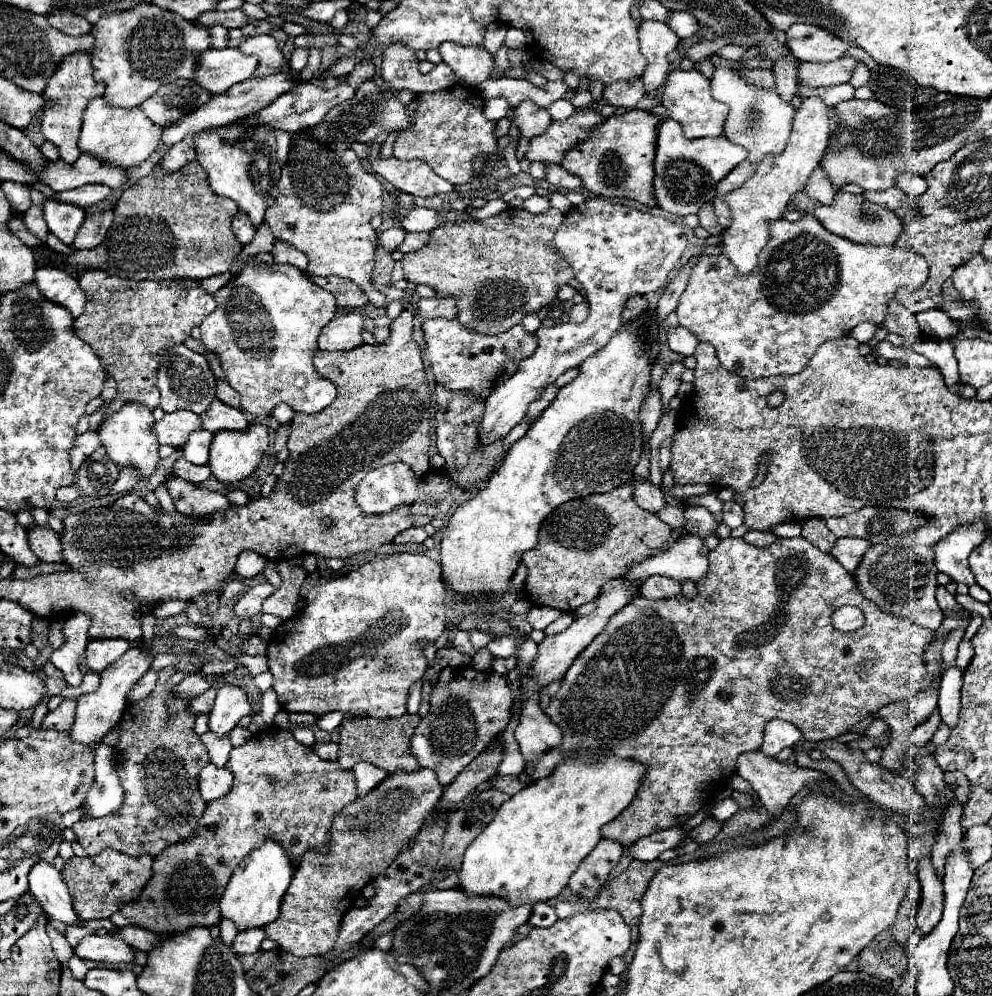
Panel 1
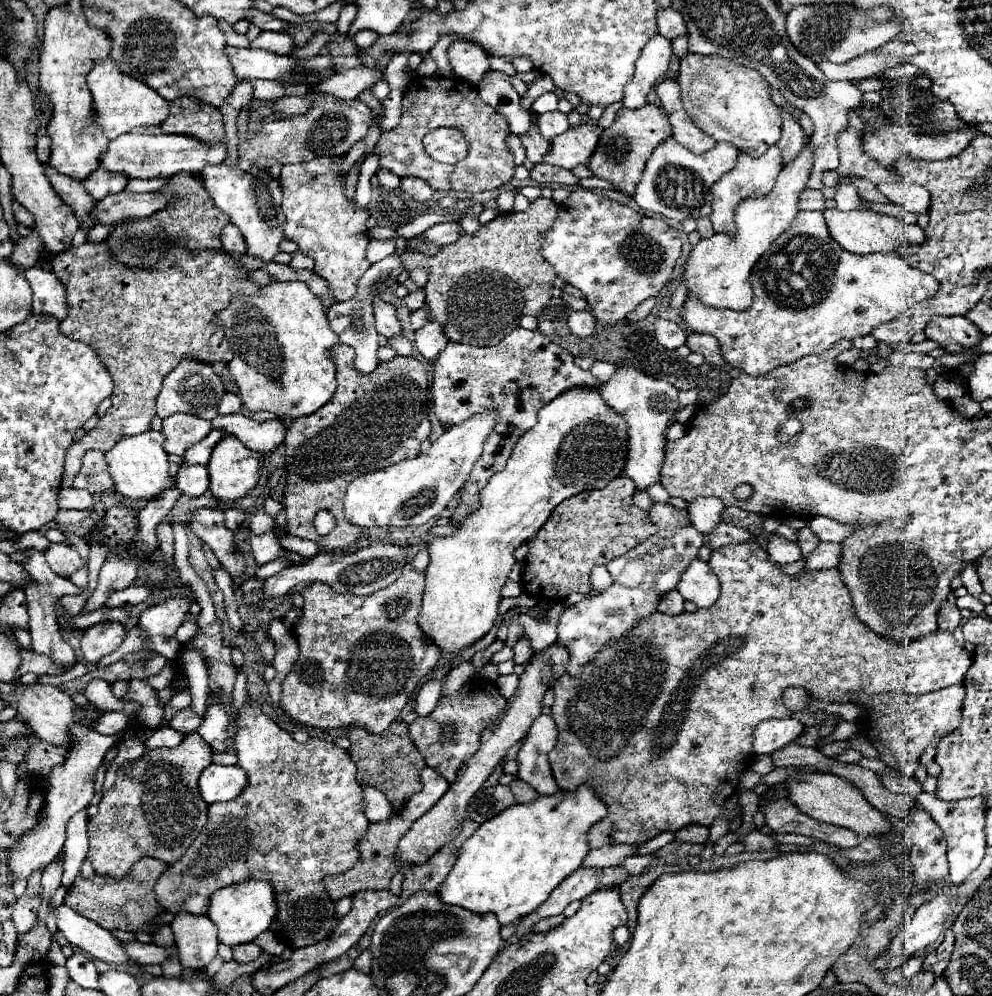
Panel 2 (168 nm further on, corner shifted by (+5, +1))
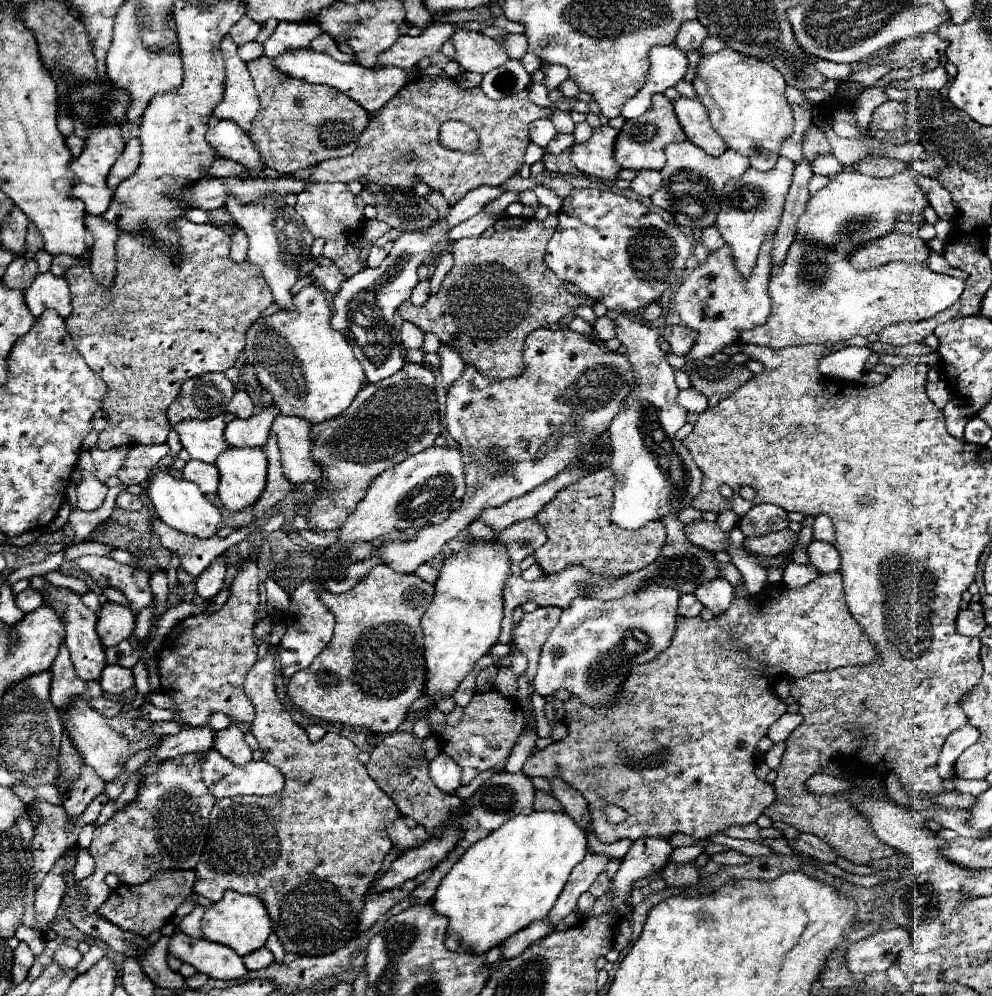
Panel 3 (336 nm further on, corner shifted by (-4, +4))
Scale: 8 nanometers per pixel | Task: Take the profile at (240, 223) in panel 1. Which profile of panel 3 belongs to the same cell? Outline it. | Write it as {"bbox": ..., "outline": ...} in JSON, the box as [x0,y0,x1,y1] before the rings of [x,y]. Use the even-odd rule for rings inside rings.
{"bbox":[231,230,249,262],"outline":[[[237,230],[231,236],[231,260],[233,262],[243,262],[247,258],[247,248],[249,248],[249,240],[247,240],[245,232]]]}

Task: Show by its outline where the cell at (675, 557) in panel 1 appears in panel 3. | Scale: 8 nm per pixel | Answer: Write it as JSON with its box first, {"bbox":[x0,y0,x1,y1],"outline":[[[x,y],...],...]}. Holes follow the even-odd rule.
{"bbox":[695,578,733,614],"outline":[[[713,578],[699,584],[695,596],[713,614],[723,614],[733,600],[733,586],[725,578]]]}

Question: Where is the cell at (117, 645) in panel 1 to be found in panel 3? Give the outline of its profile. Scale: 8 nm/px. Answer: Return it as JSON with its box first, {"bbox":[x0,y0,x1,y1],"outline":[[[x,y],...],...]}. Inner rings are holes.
{"bbox":[97,602,135,648],"outline":[[[107,602],[99,610],[97,618],[97,634],[105,648],[117,646],[119,642],[127,640],[135,628],[135,614],[125,606],[115,602]]]}

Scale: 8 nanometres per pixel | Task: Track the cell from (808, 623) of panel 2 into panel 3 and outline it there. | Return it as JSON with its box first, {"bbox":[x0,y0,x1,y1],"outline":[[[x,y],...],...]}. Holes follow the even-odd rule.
{"bbox":[523,572,879,844],"outline":[[[839,572],[821,574],[801,588],[769,584],[759,594],[751,594],[745,584],[739,584],[727,612],[711,620],[677,616],[671,646],[655,660],[635,666],[613,704],[589,706],[571,696],[565,702],[567,738],[533,754],[525,762],[523,774],[529,778],[559,776],[577,788],[589,802],[593,832],[603,844],[621,838],[669,838],[677,832],[707,840],[729,826],[755,822],[775,800],[773,786],[755,776],[757,746],[767,736],[767,728],[787,712],[787,704],[773,692],[775,680],[781,676],[797,680],[811,672],[865,666],[875,660],[879,660],[879,652],[853,620]],[[611,804],[627,812],[623,822],[607,822],[605,808]]]}

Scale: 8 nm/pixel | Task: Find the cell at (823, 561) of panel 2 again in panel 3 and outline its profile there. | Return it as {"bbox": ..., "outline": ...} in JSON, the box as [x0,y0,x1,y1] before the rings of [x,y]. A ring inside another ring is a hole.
{"bbox":[783,562,819,588],"outline":[[[789,562],[783,570],[783,584],[787,584],[789,588],[793,586],[805,586],[811,580],[815,580],[819,576],[819,570],[813,564],[797,564],[797,562]]]}

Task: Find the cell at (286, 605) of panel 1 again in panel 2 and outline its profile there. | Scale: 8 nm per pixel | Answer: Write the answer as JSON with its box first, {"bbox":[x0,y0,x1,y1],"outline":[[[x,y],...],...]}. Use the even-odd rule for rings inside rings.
{"bbox":[250,531,304,565],"outline":[[[274,531],[270,533],[264,533],[260,537],[252,535],[250,537],[250,547],[252,547],[252,555],[256,559],[258,565],[266,565],[270,561],[276,561],[276,559],[287,559],[292,564],[300,565],[304,563],[304,558],[299,554],[286,551],[280,541],[278,541],[278,535]]]}

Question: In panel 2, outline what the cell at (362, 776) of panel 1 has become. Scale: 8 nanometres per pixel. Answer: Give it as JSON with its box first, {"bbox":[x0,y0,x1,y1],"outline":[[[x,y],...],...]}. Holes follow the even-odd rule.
{"bbox":[362,787,394,823],"outline":[[[362,787],[362,791],[364,791],[364,813],[370,823],[388,821],[394,815],[394,809],[384,793],[380,793],[374,787]]]}

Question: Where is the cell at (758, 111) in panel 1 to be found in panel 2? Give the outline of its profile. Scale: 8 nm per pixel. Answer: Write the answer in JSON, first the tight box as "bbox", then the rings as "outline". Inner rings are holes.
{"bbox":[710,145,782,235],"outline":[[[776,145],[770,147],[760,159],[754,159],[746,153],[740,153],[736,167],[728,175],[722,175],[712,185],[712,215],[710,215],[710,221],[714,225],[714,233],[734,235],[736,233],[734,211],[736,211],[738,203],[742,203],[748,197],[764,197],[768,191],[772,191],[780,169],[782,169],[782,155],[780,155],[780,149]]]}

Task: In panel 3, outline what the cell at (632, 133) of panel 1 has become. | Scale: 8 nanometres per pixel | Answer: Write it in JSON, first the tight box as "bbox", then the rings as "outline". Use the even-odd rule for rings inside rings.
{"bbox":[615,94,687,170],"outline":[[[657,94],[653,96],[653,104],[645,114],[641,114],[639,118],[625,120],[625,126],[621,128],[615,142],[615,160],[621,164],[621,168],[627,170],[661,170],[665,164],[663,154],[665,146],[669,142],[685,142],[685,140],[687,136],[675,118],[671,102],[661,94]]]}

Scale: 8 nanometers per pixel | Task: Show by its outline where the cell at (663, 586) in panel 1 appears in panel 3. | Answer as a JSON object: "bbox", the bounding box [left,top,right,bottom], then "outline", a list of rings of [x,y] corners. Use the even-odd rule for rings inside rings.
{"bbox":[677,594,703,616],"outline":[[[683,594],[679,598],[679,610],[677,610],[679,616],[699,616],[701,610],[703,610],[703,606],[695,598],[695,594]]]}

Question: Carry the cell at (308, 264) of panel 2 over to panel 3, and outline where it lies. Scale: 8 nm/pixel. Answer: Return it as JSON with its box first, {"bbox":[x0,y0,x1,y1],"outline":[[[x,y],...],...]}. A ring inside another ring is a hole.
{"bbox":[311,264,345,292],"outline":[[[317,264],[317,266],[311,270],[311,276],[315,278],[315,282],[319,282],[319,284],[321,284],[325,290],[329,290],[329,292],[337,292],[339,284],[345,280],[343,274],[341,274],[341,270],[339,270],[335,264],[331,264],[331,266],[321,266],[321,264]]]}

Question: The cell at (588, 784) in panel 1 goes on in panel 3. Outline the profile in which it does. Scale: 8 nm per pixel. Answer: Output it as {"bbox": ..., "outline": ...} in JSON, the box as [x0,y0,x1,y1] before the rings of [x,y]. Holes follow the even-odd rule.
{"bbox":[433,812,585,954],"outline":[[[531,812],[507,820],[487,838],[467,848],[467,852],[453,864],[433,898],[433,908],[451,920],[447,932],[447,946],[451,950],[471,950],[475,954],[487,952],[495,944],[529,926],[533,920],[545,918],[557,902],[559,894],[563,892],[571,870],[581,864],[585,854],[585,828],[579,826],[567,812]]]}

